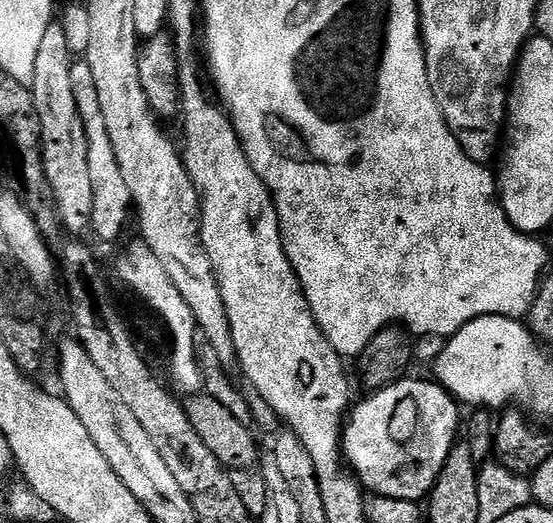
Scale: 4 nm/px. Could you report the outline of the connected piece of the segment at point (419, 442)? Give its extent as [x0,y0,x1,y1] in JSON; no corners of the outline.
[343,379,461,502]

